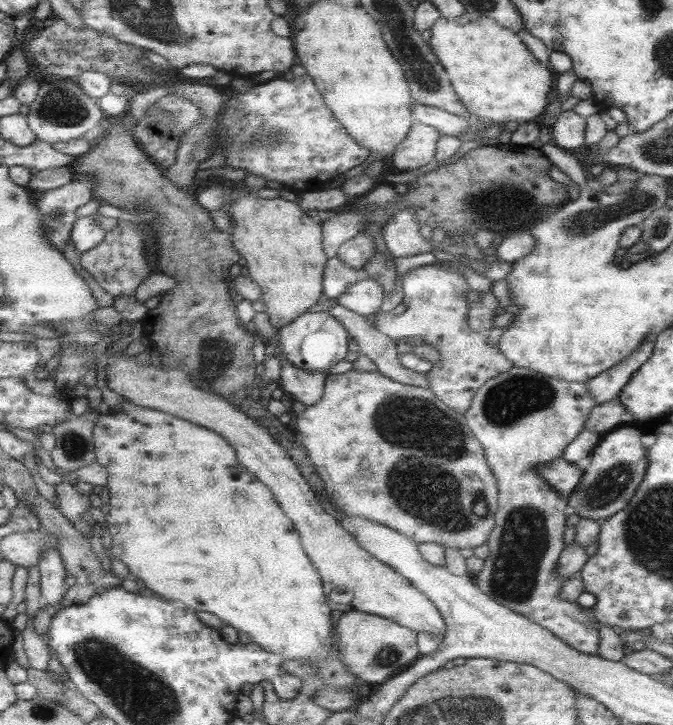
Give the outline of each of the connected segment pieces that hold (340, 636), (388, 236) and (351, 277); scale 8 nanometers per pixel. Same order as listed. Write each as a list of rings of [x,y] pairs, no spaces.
[[[341,613],[334,633],[339,659],[363,683],[381,684],[421,656],[416,647],[416,633],[374,614]]]
[[[407,206],[398,210],[380,230],[385,250],[391,257],[405,258],[431,251],[431,244],[417,232],[419,226],[413,209]]]
[[[336,256],[328,258],[322,272],[322,296],[336,299],[349,283],[363,276],[361,271],[345,266]]]

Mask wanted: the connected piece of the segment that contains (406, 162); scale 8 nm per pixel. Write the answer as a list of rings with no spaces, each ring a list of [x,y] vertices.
[[[413,121],[405,138],[393,151],[391,156],[393,168],[405,172],[431,162],[439,137],[436,128]]]

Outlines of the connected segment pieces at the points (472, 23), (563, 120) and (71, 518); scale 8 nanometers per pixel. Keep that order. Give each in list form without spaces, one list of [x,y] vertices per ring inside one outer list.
[[[465,12],[451,19],[440,16],[433,23],[430,31],[431,36],[427,44],[437,62],[447,73],[454,94],[459,96],[461,105],[465,107],[469,115],[480,118],[486,124],[500,123],[502,125],[509,120],[527,123],[540,113],[544,113],[547,106],[547,93],[553,82],[551,72],[548,66],[540,63],[531,55],[515,33],[497,25],[492,18]]]
[[[572,111],[561,112],[549,126],[550,143],[572,152],[584,144],[585,118]]]
[[[59,483],[53,487],[55,501],[51,506],[67,520],[73,524],[74,521],[82,520],[82,515],[89,512],[91,505],[88,496],[78,494],[75,484]]]

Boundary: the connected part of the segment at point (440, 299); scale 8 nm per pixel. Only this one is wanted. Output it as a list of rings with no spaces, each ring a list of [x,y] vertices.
[[[437,261],[407,271],[400,276],[400,285],[404,311],[396,316],[378,312],[374,328],[397,340],[418,336],[422,344],[424,342],[434,348],[438,352],[438,363],[424,374],[428,389],[445,406],[463,414],[477,389],[486,380],[507,372],[513,365],[485,335],[471,330],[467,324],[470,304],[467,303],[466,294],[469,288],[461,273],[443,268]]]

